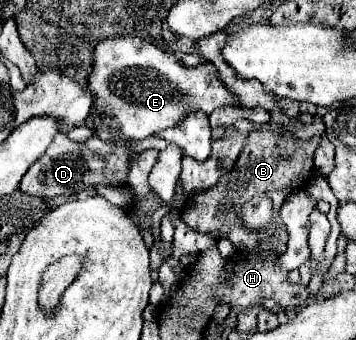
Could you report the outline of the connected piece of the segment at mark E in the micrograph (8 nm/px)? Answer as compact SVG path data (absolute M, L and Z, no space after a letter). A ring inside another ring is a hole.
M114 37L100 41L94 49L94 69L88 77L88 87L96 105L96 133L104 141L112 137L146 139L160 129L172 127L196 109L210 115L214 109L238 103L236 95L222 87L212 63L184 67L176 57L142 37ZM102 115L114 117L114 133L100 129Z

